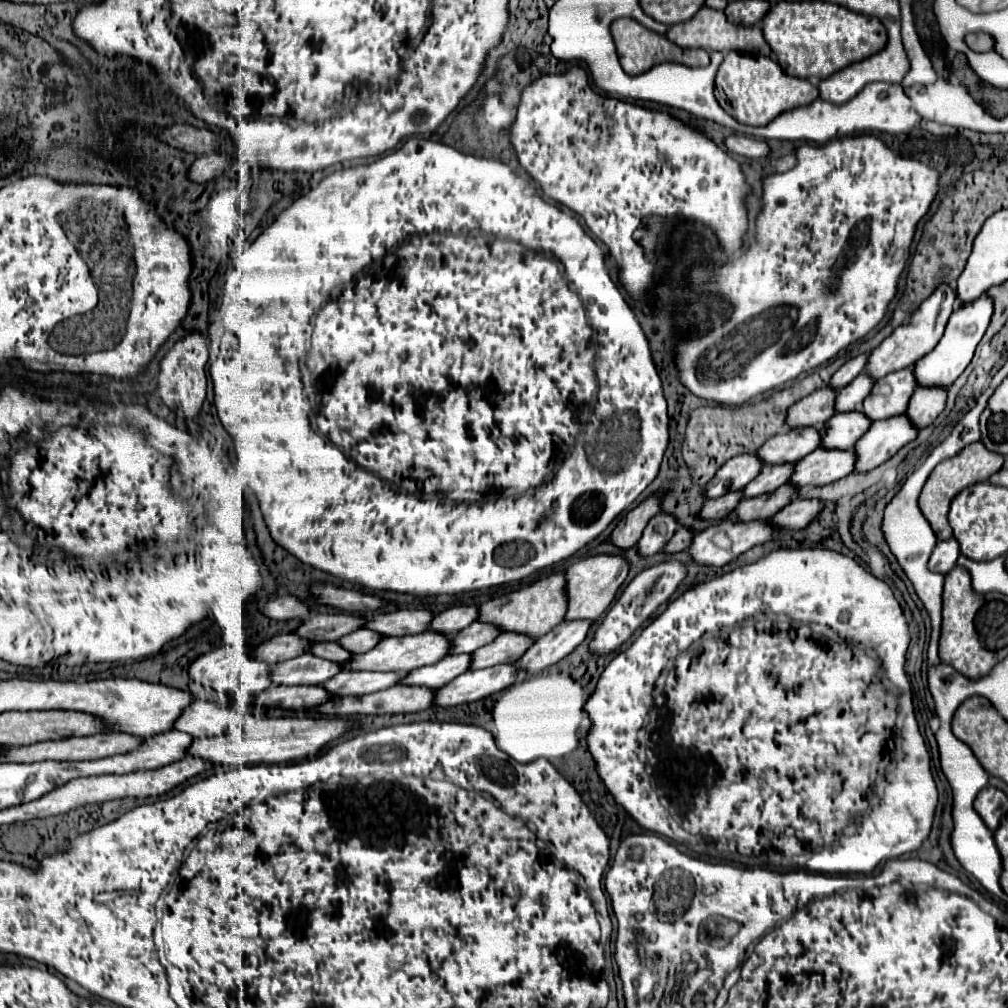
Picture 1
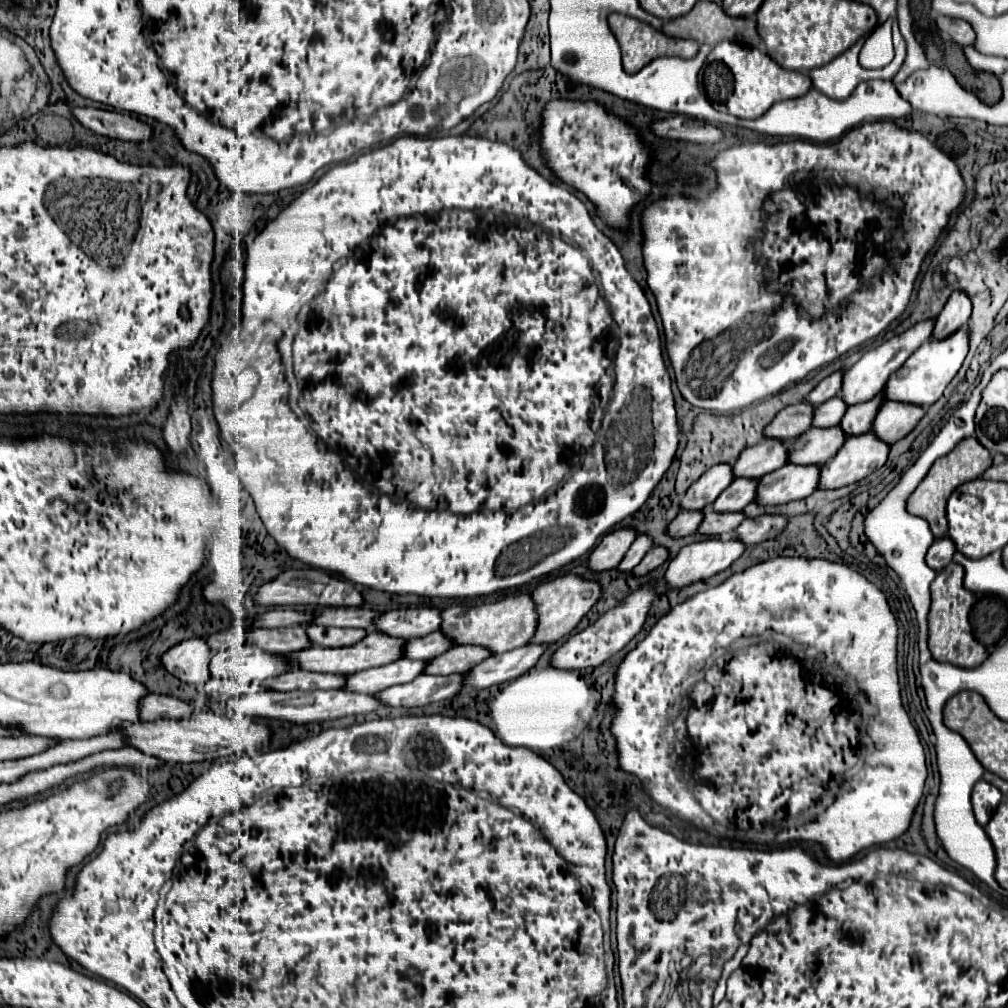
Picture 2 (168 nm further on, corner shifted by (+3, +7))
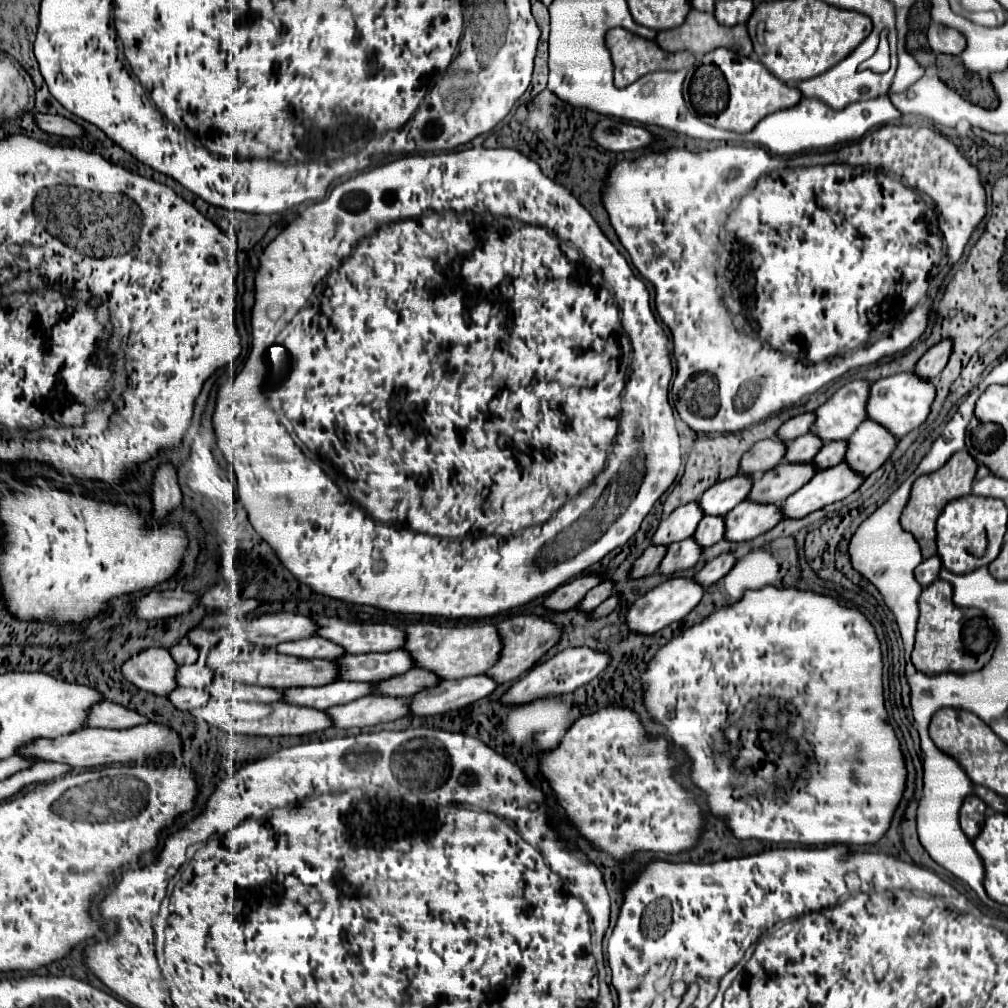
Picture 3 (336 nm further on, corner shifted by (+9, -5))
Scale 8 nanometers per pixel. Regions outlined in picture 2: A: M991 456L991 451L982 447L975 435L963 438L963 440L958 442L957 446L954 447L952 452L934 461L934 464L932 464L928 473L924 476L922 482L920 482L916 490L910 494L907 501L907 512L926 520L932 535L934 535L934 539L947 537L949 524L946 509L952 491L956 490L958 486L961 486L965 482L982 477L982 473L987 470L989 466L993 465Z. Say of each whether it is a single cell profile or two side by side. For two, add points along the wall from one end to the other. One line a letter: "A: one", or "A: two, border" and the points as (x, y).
A: one

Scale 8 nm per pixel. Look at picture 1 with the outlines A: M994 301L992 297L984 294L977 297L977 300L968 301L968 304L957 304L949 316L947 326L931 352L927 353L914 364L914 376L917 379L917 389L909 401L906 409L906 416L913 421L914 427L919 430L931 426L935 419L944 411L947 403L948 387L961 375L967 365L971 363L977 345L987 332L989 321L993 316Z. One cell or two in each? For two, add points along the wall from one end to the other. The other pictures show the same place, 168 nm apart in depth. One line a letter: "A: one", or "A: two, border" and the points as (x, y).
A: two, border (918, 386), (941, 386), (946, 388)

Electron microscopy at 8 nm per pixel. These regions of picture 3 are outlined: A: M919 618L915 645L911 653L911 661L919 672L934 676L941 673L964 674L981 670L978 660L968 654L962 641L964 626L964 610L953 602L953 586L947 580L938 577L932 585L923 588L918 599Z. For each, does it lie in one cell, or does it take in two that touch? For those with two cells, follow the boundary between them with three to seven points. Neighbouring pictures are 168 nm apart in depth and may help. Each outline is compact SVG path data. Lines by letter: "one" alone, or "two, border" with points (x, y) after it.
A: one

